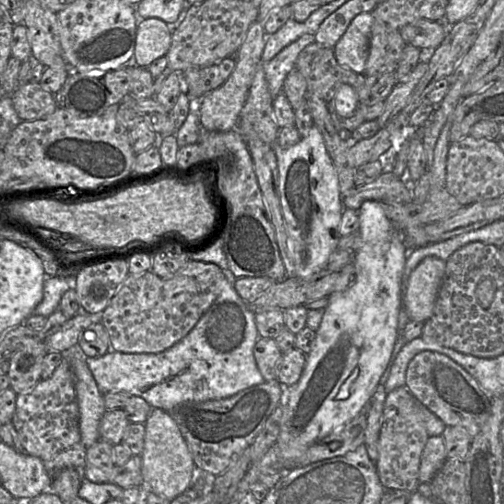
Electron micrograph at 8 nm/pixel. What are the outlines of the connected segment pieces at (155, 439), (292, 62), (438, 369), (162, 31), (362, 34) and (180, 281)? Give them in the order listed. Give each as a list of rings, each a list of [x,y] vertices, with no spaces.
[[[152,408],[144,426],[141,452],[143,483],[152,493],[173,500],[190,487],[195,467],[193,457],[177,424],[167,411]]]
[[[305,34],[280,51],[271,61],[264,64],[264,72],[270,94],[273,98],[282,92],[288,73],[296,68],[299,54],[315,42],[315,34]]]
[[[422,351],[413,357],[407,367],[405,387],[446,426],[462,427],[471,438],[481,431],[491,413],[491,398],[478,382],[463,367],[438,352]]]
[[[158,18],[142,20],[137,25],[133,63],[147,68],[156,59],[166,56],[172,40],[172,26]]]
[[[369,13],[356,16],[334,47],[337,62],[355,73],[364,74],[374,18]]]
[[[189,260],[172,278],[162,279],[151,271],[128,275],[101,314],[110,349],[123,353],[160,353],[183,339],[210,308],[227,282],[223,270],[216,264]]]

